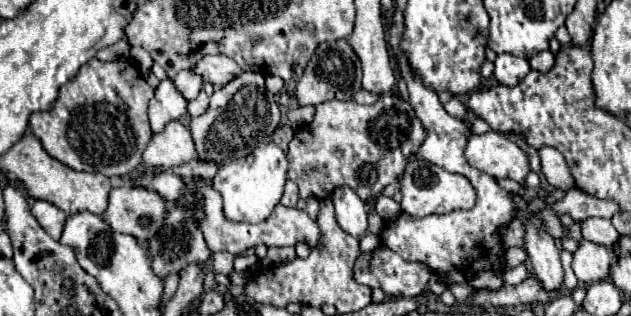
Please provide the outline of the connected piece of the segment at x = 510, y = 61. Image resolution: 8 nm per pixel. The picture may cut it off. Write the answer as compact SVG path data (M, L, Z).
M498 55L494 61L496 69L494 69L494 77L498 79L498 83L514 87L518 85L528 73L530 73L530 63L526 59L520 59L516 55Z

